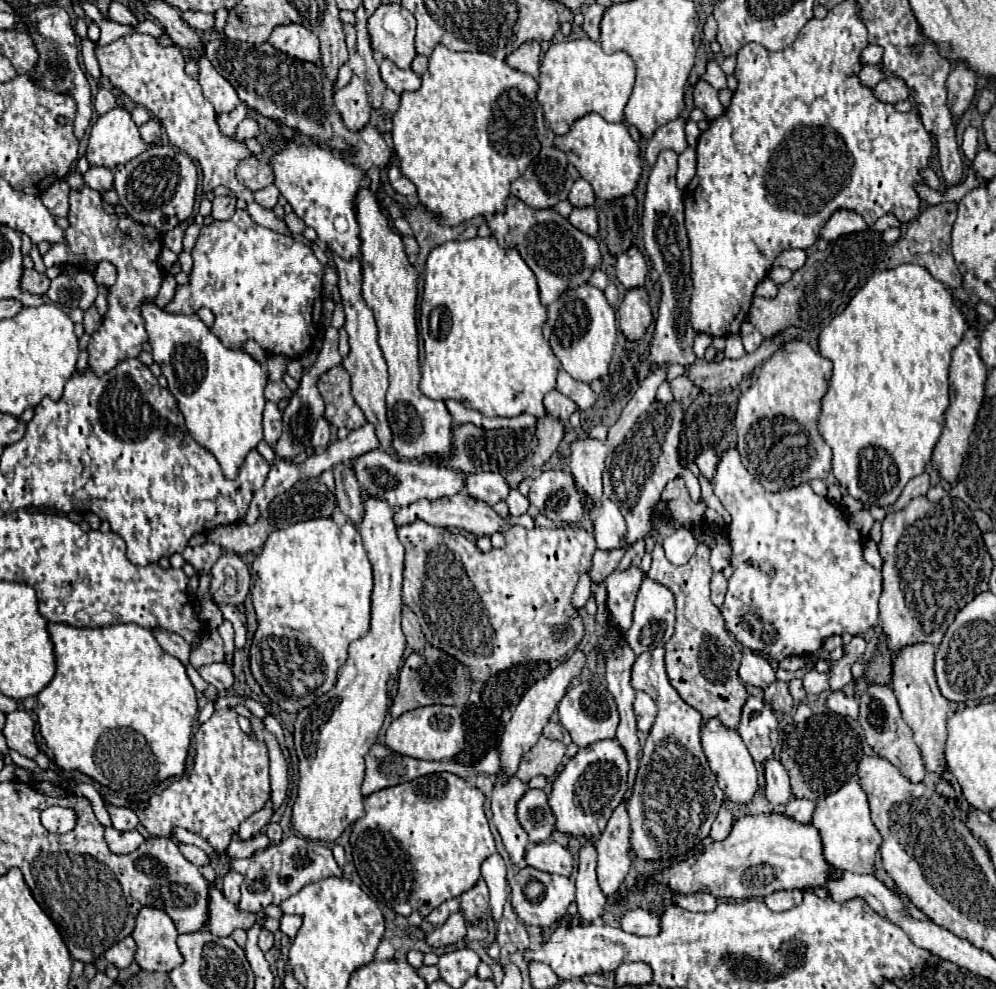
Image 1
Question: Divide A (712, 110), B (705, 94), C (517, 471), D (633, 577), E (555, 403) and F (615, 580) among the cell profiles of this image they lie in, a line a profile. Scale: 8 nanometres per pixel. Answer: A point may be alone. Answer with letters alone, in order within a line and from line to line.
A B
C
D F
E

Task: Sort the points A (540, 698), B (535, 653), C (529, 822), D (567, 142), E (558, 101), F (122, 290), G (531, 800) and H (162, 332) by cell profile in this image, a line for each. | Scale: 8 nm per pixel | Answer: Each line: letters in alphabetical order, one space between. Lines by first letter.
A
B
C G
D
E
F
H

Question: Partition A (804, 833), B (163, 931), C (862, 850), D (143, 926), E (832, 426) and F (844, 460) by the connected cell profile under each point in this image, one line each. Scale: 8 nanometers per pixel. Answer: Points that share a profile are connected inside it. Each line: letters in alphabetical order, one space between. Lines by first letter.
A
B D
C
E F

